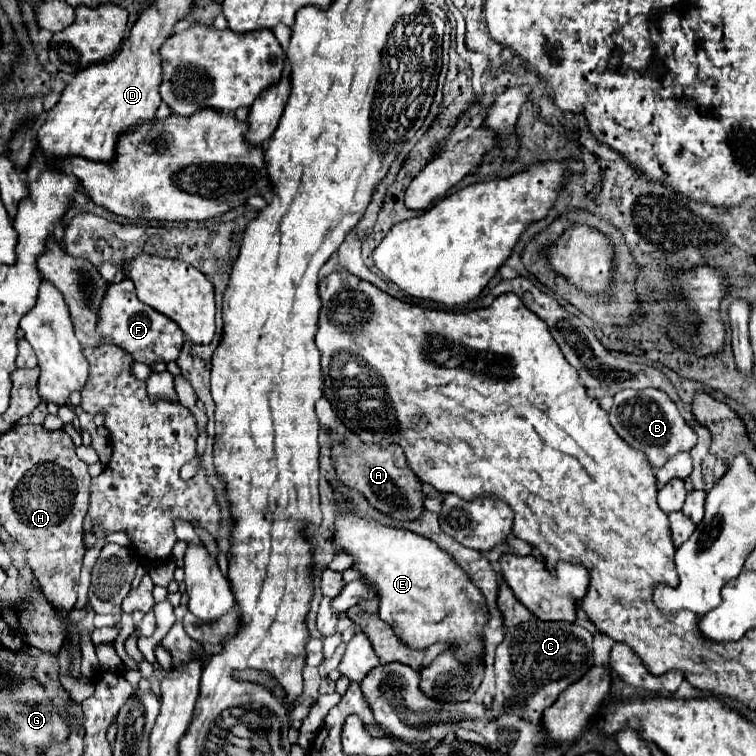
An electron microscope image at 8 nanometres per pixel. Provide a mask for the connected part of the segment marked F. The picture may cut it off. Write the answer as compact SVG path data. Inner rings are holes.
M123 279L121 283L109 285L109 289L103 297L101 309L99 309L97 331L101 331L101 335L109 337L111 343L121 347L123 351L131 353L135 361L141 361L145 365L153 365L159 361L163 361L163 363L175 361L177 355L181 353L181 345L185 341L185 335L177 327L177 323L173 323L163 313L157 313L155 309L151 309L149 305L145 305L137 299L135 285L131 279Z

